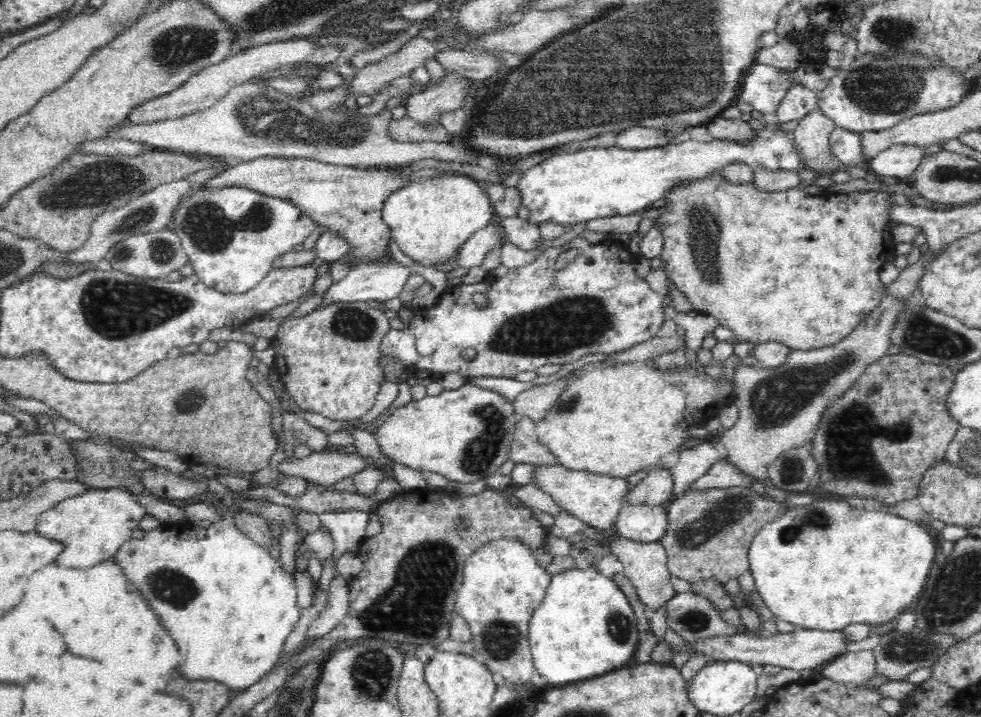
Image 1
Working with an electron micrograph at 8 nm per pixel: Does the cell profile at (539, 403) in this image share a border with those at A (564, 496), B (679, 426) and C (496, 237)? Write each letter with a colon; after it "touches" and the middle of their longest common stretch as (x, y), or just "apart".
A: apart
B: touches (554, 405)
C: apart

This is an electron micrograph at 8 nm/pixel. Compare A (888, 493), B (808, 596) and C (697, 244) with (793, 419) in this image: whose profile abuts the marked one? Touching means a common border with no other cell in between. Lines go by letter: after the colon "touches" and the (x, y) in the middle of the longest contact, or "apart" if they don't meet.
A: touches (843, 393)
B: apart
C: touches (843, 337)

